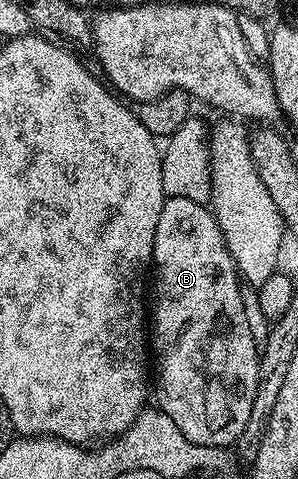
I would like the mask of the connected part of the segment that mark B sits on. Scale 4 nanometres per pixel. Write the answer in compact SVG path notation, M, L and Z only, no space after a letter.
M166 196L163 211L159 211L159 223L155 226L151 266L151 349L155 354L155 397L157 393L156 404L161 412L166 413L175 423L175 427L179 427L179 431L183 431L183 435L187 435L187 439L191 439L191 443L196 445L232 446L243 434L251 416L252 401L256 393L259 342L253 337L254 326L249 326L249 321L245 318L245 301L241 298L240 288L242 289L242 286L239 284L237 268L227 251L223 231L213 215L212 208L191 199Z

